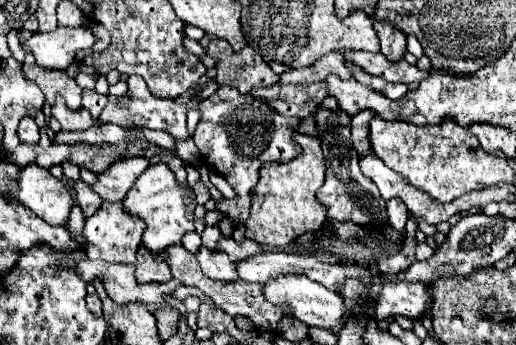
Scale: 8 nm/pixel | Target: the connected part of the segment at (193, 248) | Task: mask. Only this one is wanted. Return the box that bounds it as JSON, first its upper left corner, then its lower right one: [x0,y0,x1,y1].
[182,231,202,254]

